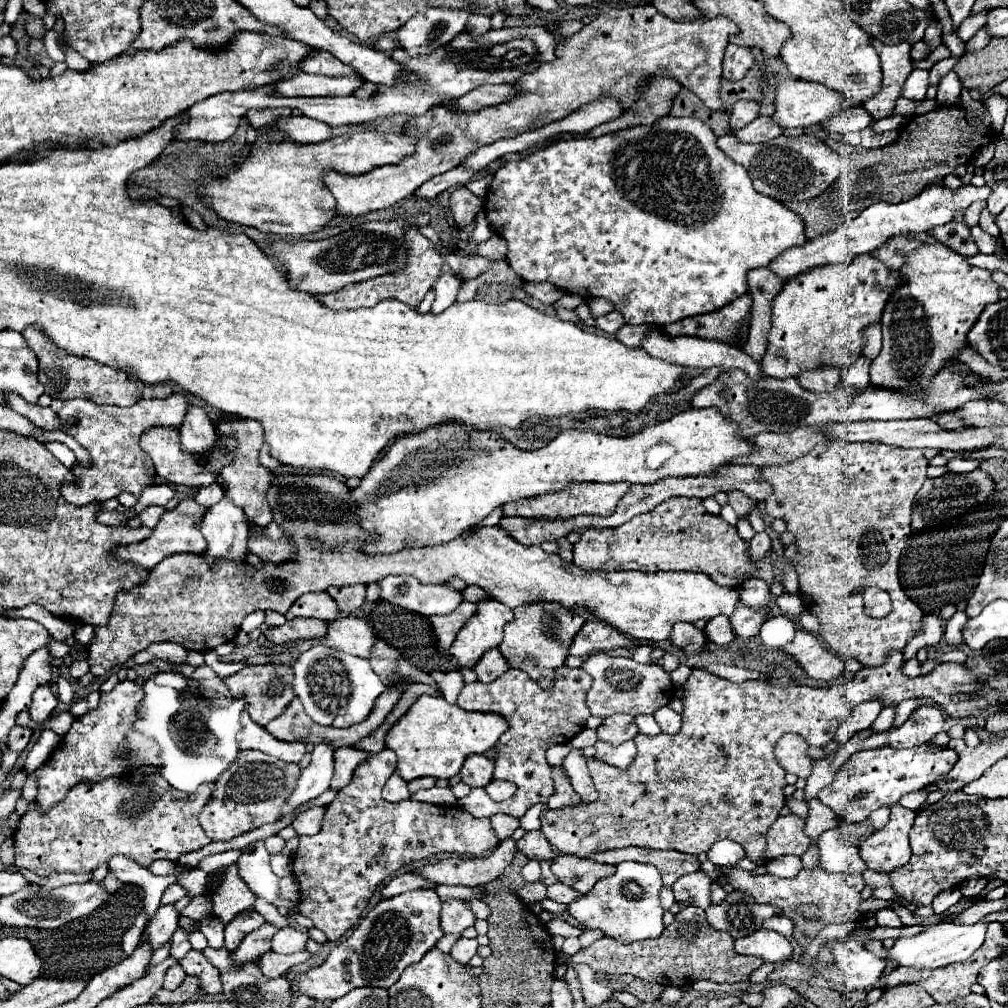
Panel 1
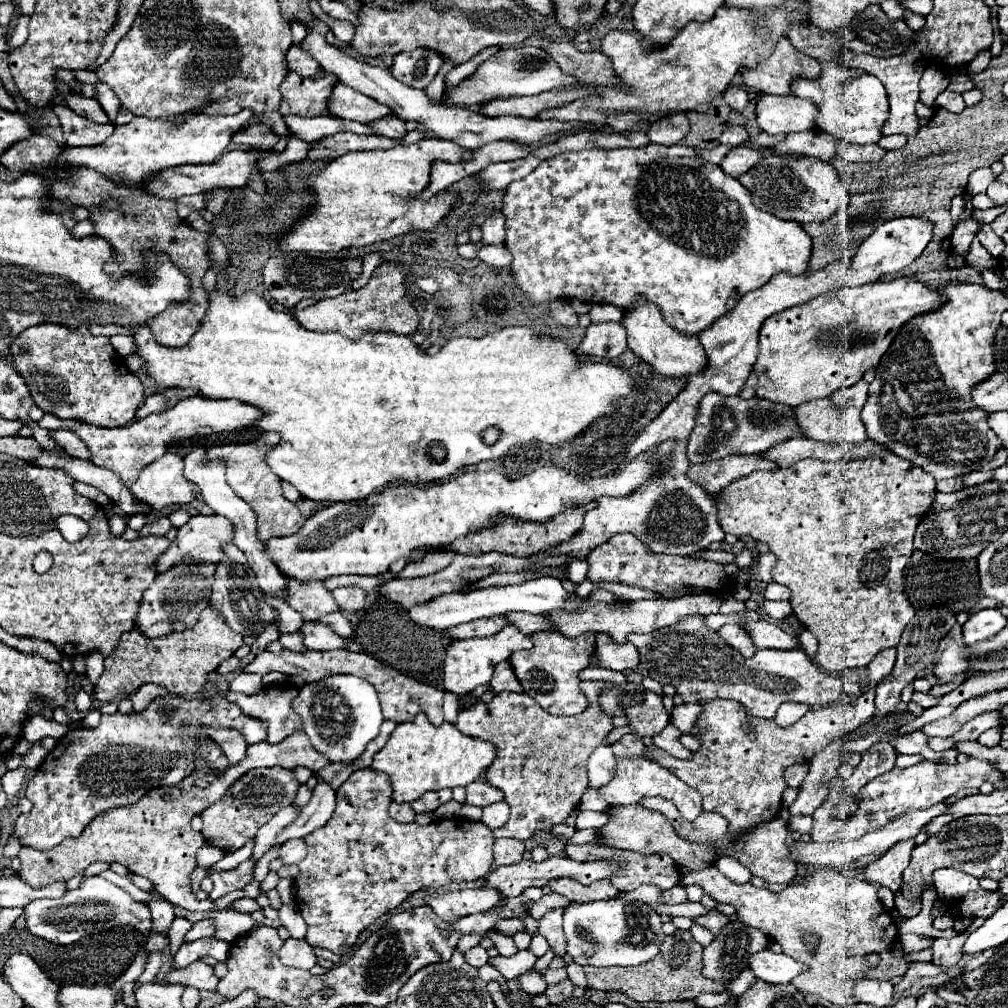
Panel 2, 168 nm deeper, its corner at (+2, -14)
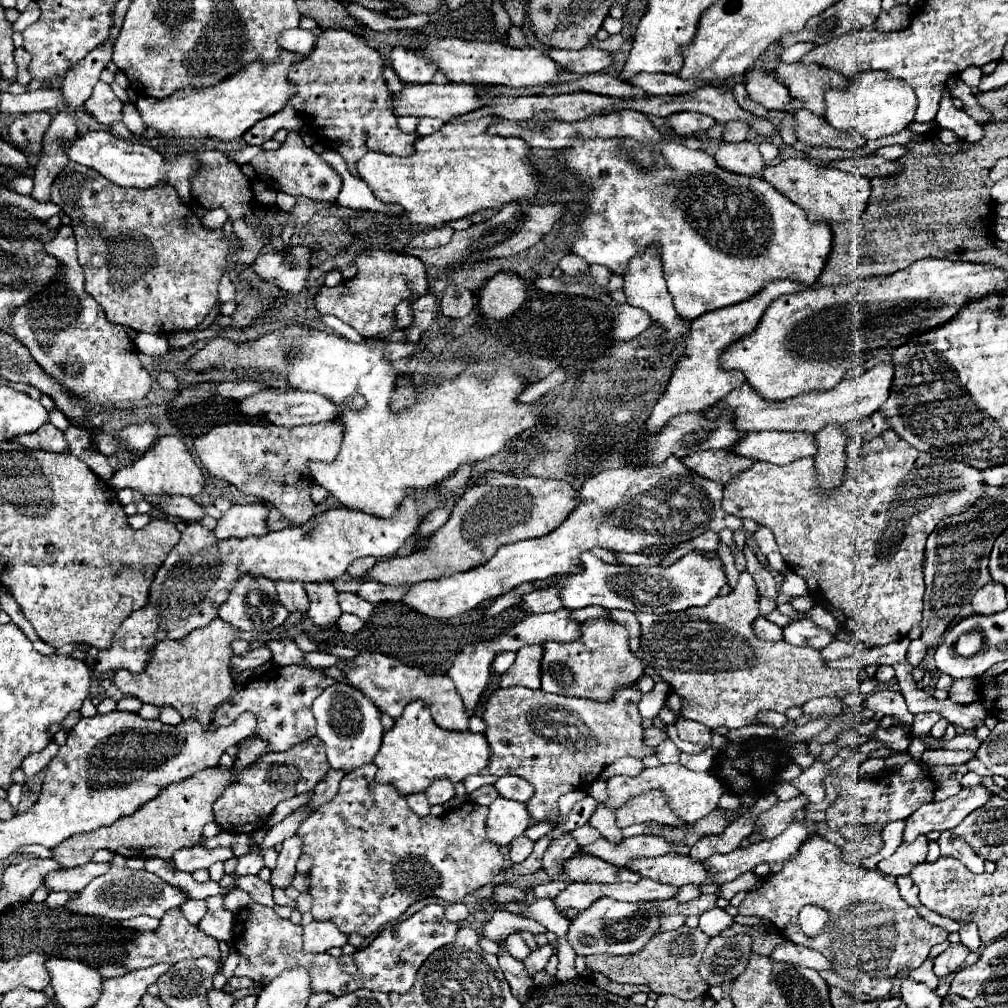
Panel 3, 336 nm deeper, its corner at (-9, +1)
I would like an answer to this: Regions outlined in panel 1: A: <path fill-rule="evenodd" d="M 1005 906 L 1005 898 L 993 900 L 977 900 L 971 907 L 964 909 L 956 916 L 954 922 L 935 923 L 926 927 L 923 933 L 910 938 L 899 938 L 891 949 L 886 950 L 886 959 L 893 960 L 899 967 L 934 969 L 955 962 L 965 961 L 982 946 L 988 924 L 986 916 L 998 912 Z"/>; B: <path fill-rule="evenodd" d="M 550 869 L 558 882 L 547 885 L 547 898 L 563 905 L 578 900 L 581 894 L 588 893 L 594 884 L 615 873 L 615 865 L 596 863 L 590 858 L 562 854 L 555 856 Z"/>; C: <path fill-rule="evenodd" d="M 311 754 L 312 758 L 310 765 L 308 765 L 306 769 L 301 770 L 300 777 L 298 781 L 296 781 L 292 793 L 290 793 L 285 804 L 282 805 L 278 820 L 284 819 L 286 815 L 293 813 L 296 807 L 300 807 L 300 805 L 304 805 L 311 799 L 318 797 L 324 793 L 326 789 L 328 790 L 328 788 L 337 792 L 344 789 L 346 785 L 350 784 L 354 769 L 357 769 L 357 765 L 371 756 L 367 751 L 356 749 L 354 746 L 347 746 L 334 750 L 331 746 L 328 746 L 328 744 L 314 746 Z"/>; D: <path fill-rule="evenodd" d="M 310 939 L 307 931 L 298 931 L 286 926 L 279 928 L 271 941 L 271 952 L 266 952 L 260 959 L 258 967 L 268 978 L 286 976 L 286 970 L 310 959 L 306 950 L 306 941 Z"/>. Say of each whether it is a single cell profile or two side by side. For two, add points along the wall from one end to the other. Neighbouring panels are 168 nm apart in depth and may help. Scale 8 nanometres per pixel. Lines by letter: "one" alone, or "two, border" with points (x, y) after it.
A: two, border (985, 916), (972, 923), (954, 922)
B: two, border (558, 882), (564, 882), (572, 886), (580, 894)
C: two, border (335, 750), (333, 752), (333, 770), (329, 787)
D: two, border (305, 950), (292, 953), (271, 952)

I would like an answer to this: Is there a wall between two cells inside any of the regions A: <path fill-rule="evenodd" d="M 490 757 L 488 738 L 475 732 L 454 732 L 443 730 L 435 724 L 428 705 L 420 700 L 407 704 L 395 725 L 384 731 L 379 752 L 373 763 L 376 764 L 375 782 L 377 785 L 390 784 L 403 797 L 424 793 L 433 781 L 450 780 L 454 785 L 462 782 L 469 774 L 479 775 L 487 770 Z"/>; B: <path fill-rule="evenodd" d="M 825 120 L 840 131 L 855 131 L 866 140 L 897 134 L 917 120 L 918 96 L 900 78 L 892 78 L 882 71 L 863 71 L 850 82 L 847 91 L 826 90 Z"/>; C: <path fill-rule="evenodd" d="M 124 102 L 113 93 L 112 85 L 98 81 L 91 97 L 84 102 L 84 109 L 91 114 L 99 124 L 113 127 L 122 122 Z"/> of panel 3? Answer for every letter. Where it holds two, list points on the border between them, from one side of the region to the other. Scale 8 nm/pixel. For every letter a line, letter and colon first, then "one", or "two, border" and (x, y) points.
A: one
B: one
C: one

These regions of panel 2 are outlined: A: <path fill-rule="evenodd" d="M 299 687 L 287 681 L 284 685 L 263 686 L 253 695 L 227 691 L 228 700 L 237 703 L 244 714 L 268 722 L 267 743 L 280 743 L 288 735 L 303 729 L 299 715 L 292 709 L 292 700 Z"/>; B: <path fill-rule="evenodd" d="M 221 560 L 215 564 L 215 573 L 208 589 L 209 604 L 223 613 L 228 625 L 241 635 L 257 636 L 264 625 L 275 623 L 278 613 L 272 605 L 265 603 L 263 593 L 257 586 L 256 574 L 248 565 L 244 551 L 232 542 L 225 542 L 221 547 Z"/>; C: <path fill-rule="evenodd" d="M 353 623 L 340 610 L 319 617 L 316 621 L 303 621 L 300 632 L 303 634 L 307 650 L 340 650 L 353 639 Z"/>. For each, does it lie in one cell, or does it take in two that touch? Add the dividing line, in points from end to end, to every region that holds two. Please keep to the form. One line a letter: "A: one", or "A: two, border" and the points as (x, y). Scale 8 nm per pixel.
A: one
B: one
C: two, border (315, 621), (329, 626), (343, 636), (352, 638)

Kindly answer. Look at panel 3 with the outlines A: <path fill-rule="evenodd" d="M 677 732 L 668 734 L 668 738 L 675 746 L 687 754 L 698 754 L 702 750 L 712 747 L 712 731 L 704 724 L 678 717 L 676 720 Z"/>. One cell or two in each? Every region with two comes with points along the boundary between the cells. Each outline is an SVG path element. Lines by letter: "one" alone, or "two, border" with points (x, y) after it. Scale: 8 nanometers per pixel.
A: two, border (677, 732), (682, 739), (698, 743), (703, 749)

